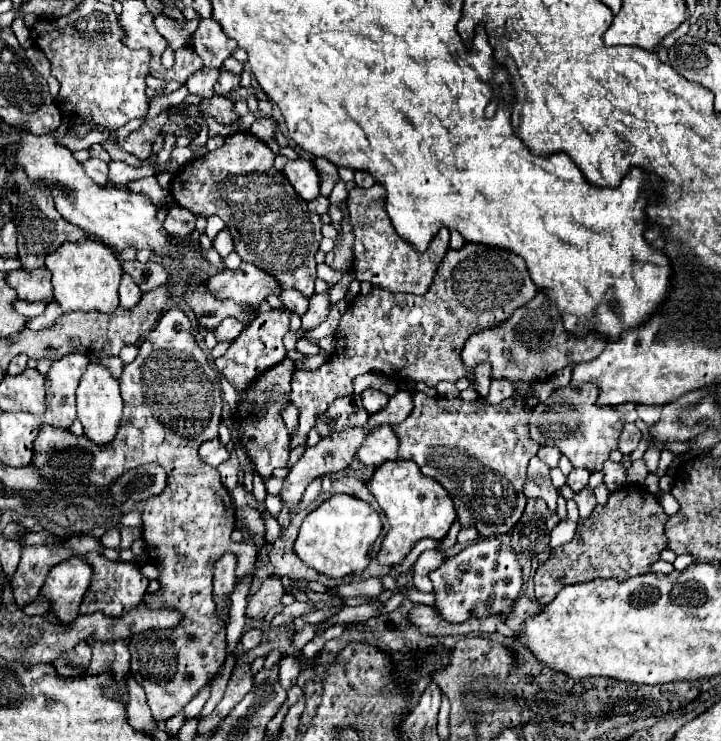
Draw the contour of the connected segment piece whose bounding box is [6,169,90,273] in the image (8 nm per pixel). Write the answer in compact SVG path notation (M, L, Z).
M14 169L8 175L6 181L6 197L12 203L12 213L14 213L14 223L18 229L18 259L22 263L24 271L34 271L44 267L44 259L56 251L62 243L66 241L78 241L84 237L90 237L84 229L74 227L68 223L54 207L52 197L48 197L48 191L44 185L32 185L22 169Z

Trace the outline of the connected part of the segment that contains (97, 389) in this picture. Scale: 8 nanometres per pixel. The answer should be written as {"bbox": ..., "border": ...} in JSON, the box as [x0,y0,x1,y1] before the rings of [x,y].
{"bbox":[76,361,122,445],"border":[[[90,361],[88,369],[84,371],[80,379],[80,385],[76,391],[76,403],[78,403],[78,419],[84,427],[84,435],[90,441],[96,441],[98,445],[112,441],[112,437],[118,431],[120,417],[122,417],[122,397],[120,397],[118,379],[114,379],[112,373],[104,365]]]}

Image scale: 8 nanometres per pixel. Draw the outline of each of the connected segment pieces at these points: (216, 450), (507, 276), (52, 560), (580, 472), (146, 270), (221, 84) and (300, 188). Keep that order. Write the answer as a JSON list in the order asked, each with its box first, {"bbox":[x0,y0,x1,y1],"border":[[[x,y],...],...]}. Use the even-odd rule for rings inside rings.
[{"bbox":[198,439,228,469],"border":[[[212,439],[212,441],[206,441],[204,445],[200,445],[198,453],[200,453],[200,461],[214,469],[228,459],[228,451],[226,451],[226,447],[220,445],[218,439]]]},{"bbox":[290,245,536,447],"border":[[[464,245],[444,255],[434,283],[426,295],[390,293],[374,287],[370,295],[358,295],[348,311],[342,315],[336,331],[336,353],[318,369],[298,369],[292,377],[290,401],[300,411],[298,431],[292,435],[292,447],[304,445],[308,431],[316,425],[318,417],[328,405],[352,393],[352,379],[356,375],[376,371],[394,381],[422,381],[436,387],[440,381],[474,379],[481,398],[488,395],[491,384],[491,367],[482,363],[474,373],[467,374],[460,365],[460,349],[464,341],[478,331],[498,325],[512,315],[520,305],[534,299],[536,285],[524,269],[524,261],[514,253],[486,245]]]},{"bbox":[12,547,76,607],"border":[[[24,547],[22,559],[16,571],[16,577],[12,577],[12,589],[14,589],[14,601],[24,607],[32,601],[32,593],[38,593],[48,569],[62,559],[68,559],[76,555],[70,549],[48,549],[48,547]]]},{"bbox":[568,469,590,493],"border":[[[572,469],[572,473],[568,475],[568,485],[572,487],[574,493],[578,493],[580,489],[584,489],[588,485],[588,479],[590,479],[588,469]]]},{"bbox":[120,261,166,293],"border":[[[120,261],[120,267],[124,269],[124,273],[132,275],[132,279],[138,283],[138,287],[142,289],[142,293],[154,289],[156,285],[162,285],[166,281],[166,267],[154,261]]]},{"bbox":[214,69,240,95],"border":[[[222,69],[222,77],[220,77],[220,81],[214,85],[214,93],[216,93],[216,95],[228,95],[228,93],[232,93],[238,85],[240,85],[240,75],[232,75],[232,73],[228,73],[228,71]]]},{"bbox":[284,157,320,201],"border":[[[298,157],[294,161],[288,161],[284,167],[284,175],[288,181],[292,181],[296,193],[304,197],[304,201],[312,201],[320,193],[320,173],[316,171],[312,159]]]}]

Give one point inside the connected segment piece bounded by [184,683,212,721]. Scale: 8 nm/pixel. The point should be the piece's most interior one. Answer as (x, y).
(193, 708)

